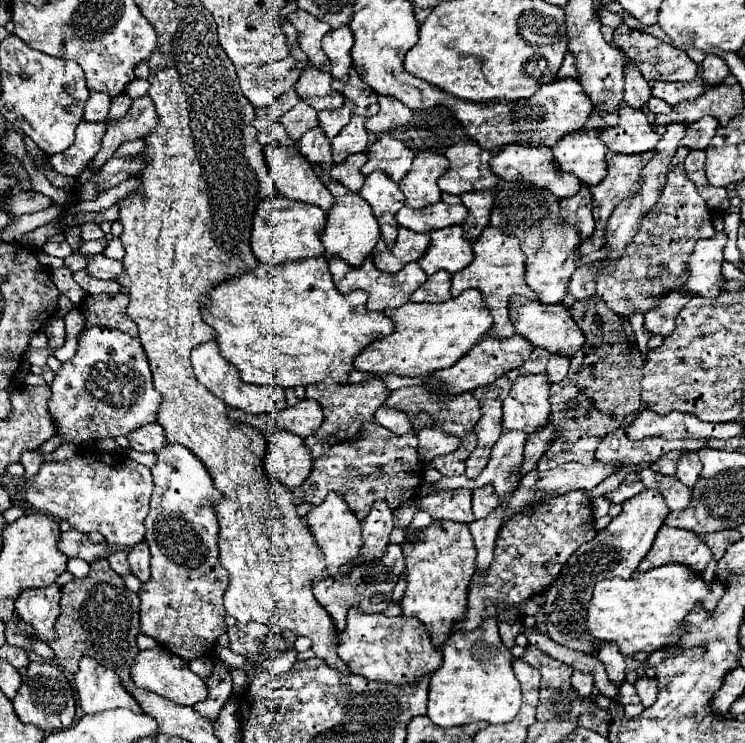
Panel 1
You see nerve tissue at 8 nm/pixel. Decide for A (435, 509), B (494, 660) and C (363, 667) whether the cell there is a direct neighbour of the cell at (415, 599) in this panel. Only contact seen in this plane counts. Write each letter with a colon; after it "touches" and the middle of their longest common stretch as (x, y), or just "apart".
A: touches (451, 520)
B: touches (444, 642)
C: touches (426, 629)

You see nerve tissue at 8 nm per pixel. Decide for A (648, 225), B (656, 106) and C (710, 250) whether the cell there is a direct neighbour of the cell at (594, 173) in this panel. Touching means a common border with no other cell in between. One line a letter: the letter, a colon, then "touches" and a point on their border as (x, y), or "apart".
A: apart
B: apart
C: apart

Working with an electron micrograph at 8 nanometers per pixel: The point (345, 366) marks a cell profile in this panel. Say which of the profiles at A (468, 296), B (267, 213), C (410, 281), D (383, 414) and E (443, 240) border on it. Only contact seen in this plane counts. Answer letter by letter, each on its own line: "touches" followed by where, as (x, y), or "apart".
A: touches (376, 339)
B: touches (290, 261)
C: touches (351, 291)
D: apart
E: apart

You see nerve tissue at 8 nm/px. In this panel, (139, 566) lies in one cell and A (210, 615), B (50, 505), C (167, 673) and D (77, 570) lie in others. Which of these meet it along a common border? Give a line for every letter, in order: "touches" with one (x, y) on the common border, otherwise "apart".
A: touches (149, 561)
B: touches (127, 555)
C: apart
D: apart

